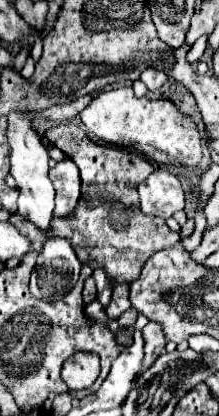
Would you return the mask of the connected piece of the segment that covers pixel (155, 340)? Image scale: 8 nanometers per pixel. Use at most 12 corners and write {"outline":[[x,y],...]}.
{"outline":[[155,322],[143,328],[143,370],[163,352],[167,340]]}

